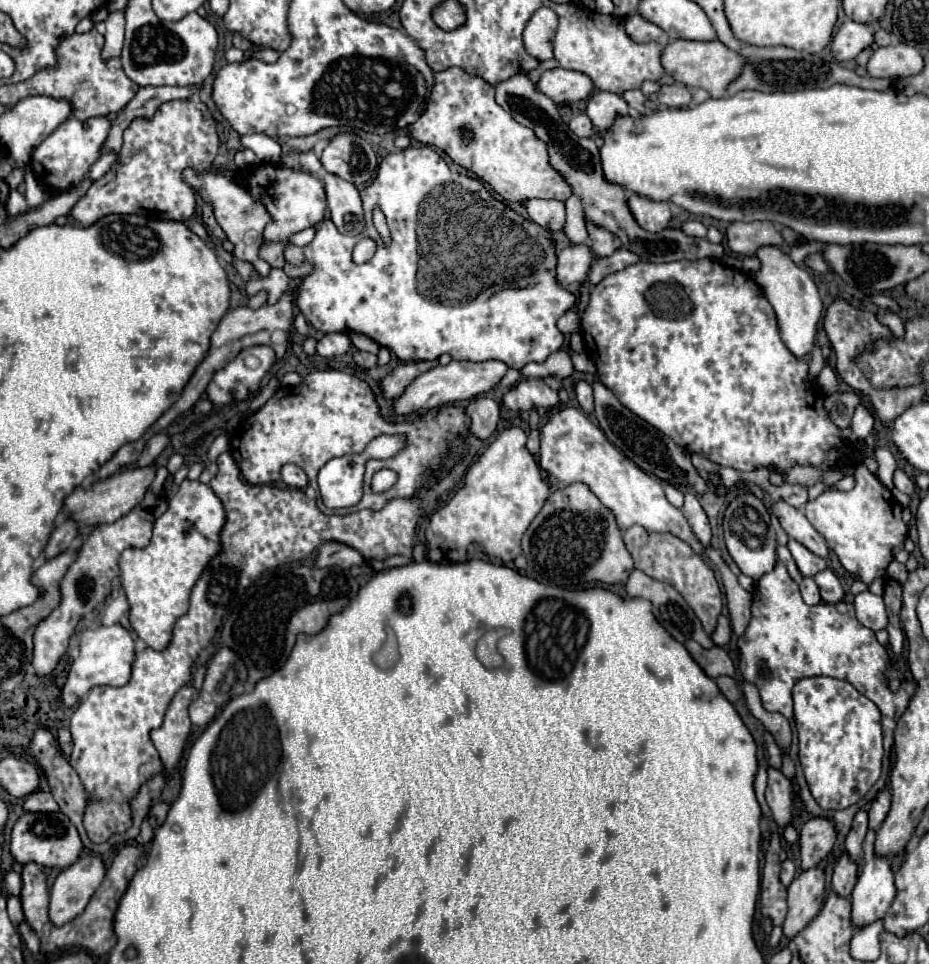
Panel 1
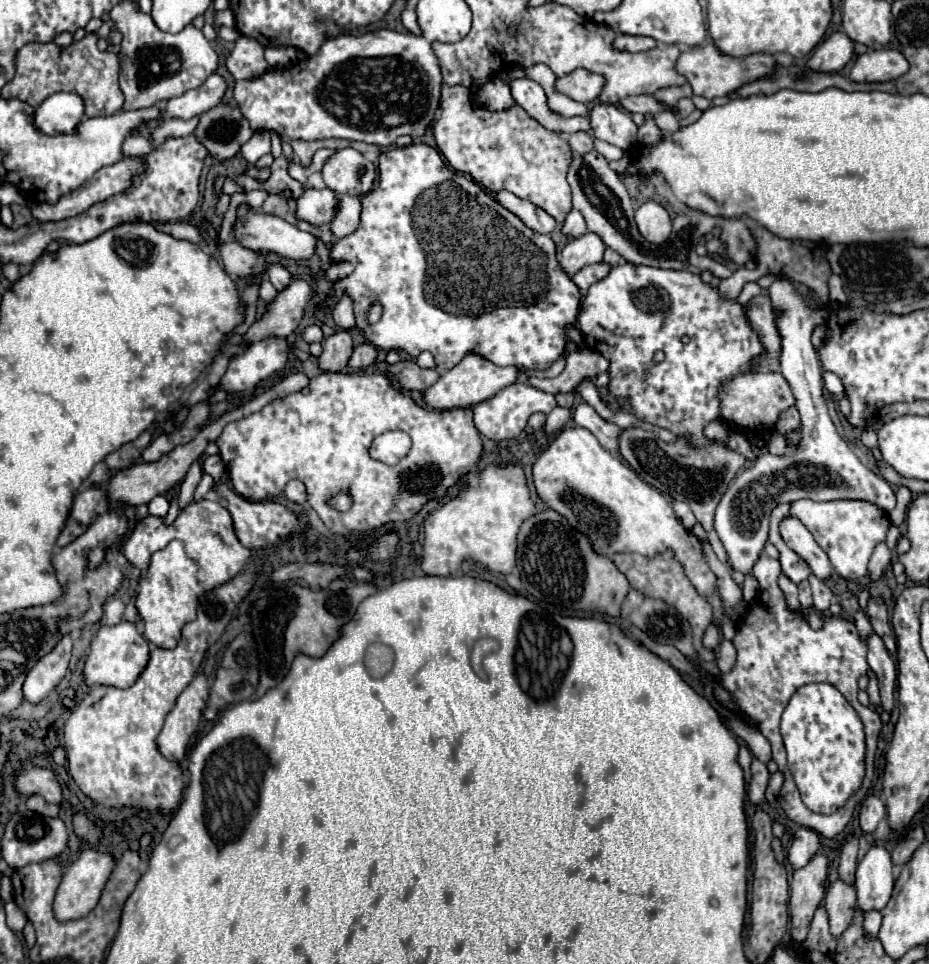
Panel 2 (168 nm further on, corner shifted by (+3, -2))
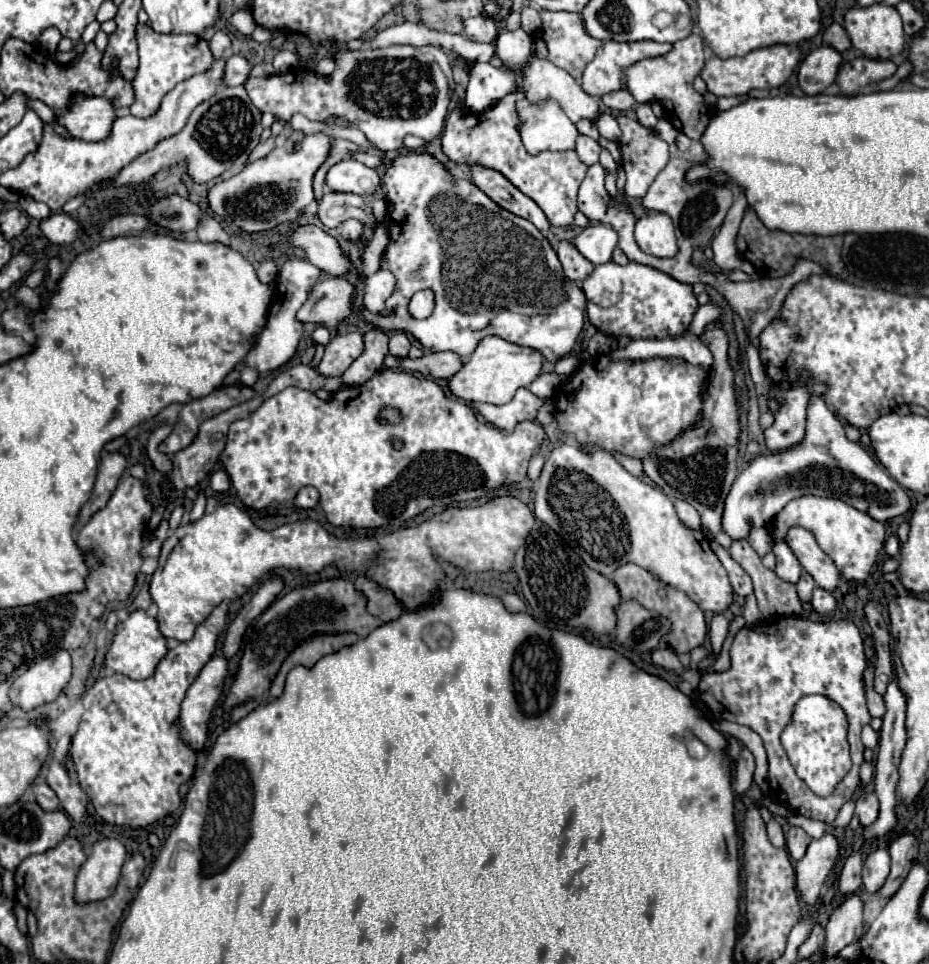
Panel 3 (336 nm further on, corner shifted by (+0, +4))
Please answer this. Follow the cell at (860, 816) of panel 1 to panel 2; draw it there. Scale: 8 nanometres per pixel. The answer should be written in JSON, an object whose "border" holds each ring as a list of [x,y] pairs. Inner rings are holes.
{"border":[[[850,838],[840,854],[840,866],[838,874],[840,880],[846,884],[854,884],[854,872],[856,872],[856,856],[858,856],[858,838]]]}

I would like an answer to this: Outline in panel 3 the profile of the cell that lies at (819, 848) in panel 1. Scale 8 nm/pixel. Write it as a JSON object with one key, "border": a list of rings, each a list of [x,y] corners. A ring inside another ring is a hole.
{"border":[[[789,828],[787,832],[787,850],[791,854],[793,860],[801,860],[807,852],[807,846],[809,846],[811,838],[807,836],[807,832],[803,828]]]}

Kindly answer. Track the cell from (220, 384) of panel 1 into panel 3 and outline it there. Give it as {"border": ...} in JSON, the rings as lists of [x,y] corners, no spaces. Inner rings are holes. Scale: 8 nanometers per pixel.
{"border":[[[289,258],[283,264],[283,268],[279,270],[279,276],[277,276],[277,286],[275,286],[275,294],[273,294],[271,308],[267,314],[267,322],[263,326],[257,346],[245,356],[245,360],[243,360],[245,366],[257,370],[259,374],[271,372],[271,370],[277,370],[279,366],[283,366],[295,354],[297,344],[303,334],[303,324],[295,320],[295,312],[307,300],[311,286],[319,280],[321,280],[321,270],[317,266],[313,266],[311,262],[307,262],[307,258]]]}

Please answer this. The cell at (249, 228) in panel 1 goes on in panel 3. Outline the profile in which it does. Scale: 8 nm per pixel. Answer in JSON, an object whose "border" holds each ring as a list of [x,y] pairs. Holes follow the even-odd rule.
{"border":[[[295,226],[287,234],[287,240],[293,246],[301,248],[311,264],[321,268],[323,272],[329,272],[331,276],[349,274],[353,268],[349,254],[341,250],[333,236],[329,236],[325,230],[317,226]]]}

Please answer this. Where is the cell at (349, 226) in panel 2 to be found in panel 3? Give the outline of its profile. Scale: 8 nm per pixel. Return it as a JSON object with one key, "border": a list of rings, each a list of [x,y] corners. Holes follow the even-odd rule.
{"border":[[[345,220],[345,222],[337,228],[337,232],[339,232],[343,238],[351,240],[351,242],[359,242],[361,236],[363,236],[363,224],[361,224],[359,220]]]}

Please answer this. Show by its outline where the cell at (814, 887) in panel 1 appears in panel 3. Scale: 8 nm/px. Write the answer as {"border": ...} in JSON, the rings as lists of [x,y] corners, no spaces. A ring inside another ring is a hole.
{"border":[[[823,834],[819,840],[811,840],[807,854],[797,862],[797,890],[805,904],[815,904],[821,894],[821,886],[835,866],[839,856],[839,844],[833,834]]]}

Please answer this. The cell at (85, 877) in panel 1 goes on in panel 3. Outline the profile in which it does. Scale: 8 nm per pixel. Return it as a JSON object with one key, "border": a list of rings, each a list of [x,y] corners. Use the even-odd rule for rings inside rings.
{"border":[[[115,838],[95,842],[91,854],[77,872],[75,902],[87,904],[109,898],[115,892],[125,856],[125,846]]]}

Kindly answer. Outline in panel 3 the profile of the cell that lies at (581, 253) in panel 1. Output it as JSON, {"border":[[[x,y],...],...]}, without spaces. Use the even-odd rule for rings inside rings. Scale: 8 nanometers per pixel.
{"border":[[[603,224],[587,226],[579,236],[573,238],[573,246],[595,266],[605,264],[611,260],[611,252],[617,246],[617,234]]]}

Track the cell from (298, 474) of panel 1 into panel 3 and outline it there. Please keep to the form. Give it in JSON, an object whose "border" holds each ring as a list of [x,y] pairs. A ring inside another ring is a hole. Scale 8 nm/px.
{"border":[[[303,486],[293,500],[293,504],[299,508],[313,508],[317,502],[319,502],[319,492],[313,486]]]}

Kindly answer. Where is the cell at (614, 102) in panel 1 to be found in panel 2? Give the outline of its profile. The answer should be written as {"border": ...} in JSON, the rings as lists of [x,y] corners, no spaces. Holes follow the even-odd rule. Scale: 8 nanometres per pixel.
{"border":[[[596,104],[590,110],[590,124],[594,128],[594,136],[610,142],[622,150],[634,146],[636,140],[636,124],[630,114],[612,104]]]}

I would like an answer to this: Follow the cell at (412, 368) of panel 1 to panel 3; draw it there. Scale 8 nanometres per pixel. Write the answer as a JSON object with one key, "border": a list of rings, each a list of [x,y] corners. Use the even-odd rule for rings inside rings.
{"border":[[[425,352],[423,358],[411,360],[411,358],[401,358],[399,360],[401,368],[411,370],[411,372],[419,372],[423,376],[429,378],[451,378],[461,366],[463,360],[455,354],[455,352]]]}

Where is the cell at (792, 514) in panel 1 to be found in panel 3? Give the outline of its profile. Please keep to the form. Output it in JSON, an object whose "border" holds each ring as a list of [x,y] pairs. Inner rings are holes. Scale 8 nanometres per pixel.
{"border":[[[793,526],[787,532],[785,542],[793,550],[793,554],[799,558],[803,570],[807,570],[813,576],[817,586],[825,590],[835,590],[839,580],[839,570],[835,562],[819,548],[815,536],[809,530]]]}

